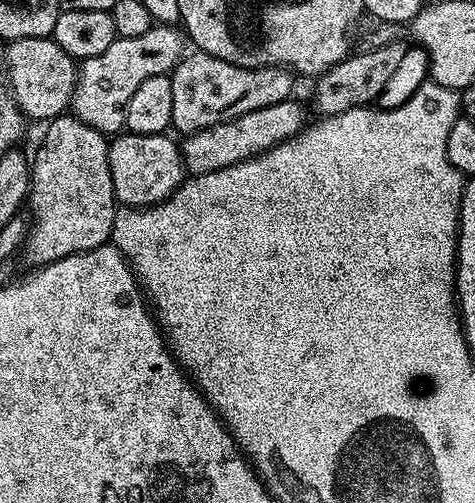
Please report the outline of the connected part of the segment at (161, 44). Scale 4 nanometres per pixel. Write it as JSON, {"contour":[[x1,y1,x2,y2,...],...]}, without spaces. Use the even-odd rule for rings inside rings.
{"contour":[[158,24,150,28,148,34,139,34,136,38,119,36,108,50,104,50,104,54,81,61,74,87,73,115,100,133,121,133,126,126,128,98,136,94,140,82,174,71,184,55,182,40,184,44,183,33,177,27]]}

